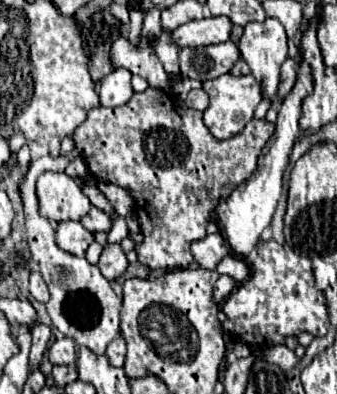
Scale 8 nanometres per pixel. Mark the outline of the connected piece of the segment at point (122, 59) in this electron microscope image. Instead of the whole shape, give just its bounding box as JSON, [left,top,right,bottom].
[109,35,169,91]

